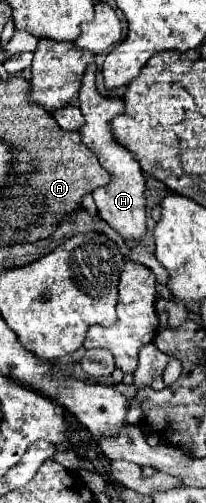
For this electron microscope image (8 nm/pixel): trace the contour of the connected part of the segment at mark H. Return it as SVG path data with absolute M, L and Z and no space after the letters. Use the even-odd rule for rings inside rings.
M92 64L86 70L82 88L80 88L80 110L86 120L86 124L80 128L80 136L82 136L82 142L96 154L100 166L112 176L110 184L100 186L92 192L94 202L98 206L98 214L102 220L106 220L122 238L132 238L138 242L146 234L146 196L144 196L146 178L140 164L134 160L134 154L126 150L122 144L118 144L118 140L112 136L112 130L110 130L112 118L124 112L124 102L120 98L104 98L96 92L94 70L96 70L96 64Z

